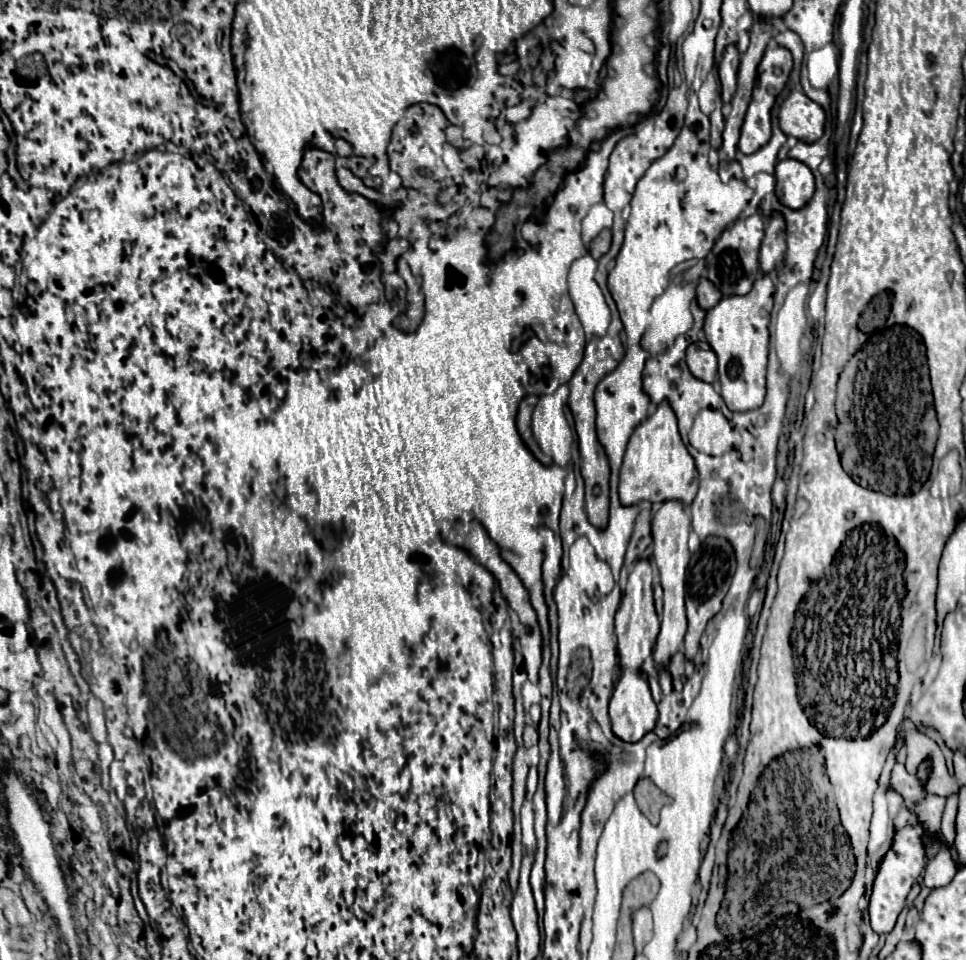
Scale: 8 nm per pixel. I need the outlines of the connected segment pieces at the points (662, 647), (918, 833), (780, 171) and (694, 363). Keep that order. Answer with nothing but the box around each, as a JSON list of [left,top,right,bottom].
[[652,502,690,668],[870,824,926,934],[776,158,814,210],[686,342,716,382]]

